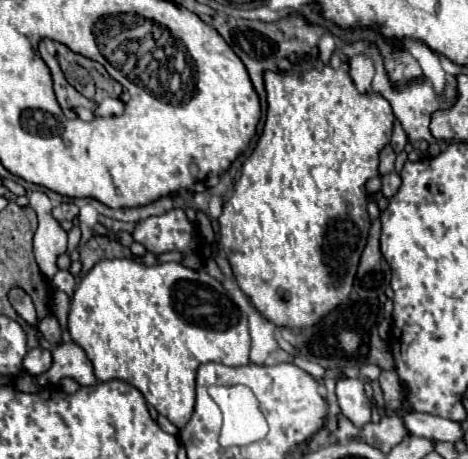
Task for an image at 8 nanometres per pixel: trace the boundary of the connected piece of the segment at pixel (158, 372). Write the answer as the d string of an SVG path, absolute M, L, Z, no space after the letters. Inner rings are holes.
M128 258L98 262L74 292L68 332L86 352L98 380L108 382L116 378L136 386L144 400L178 428L184 428L194 412L198 366L206 362L244 366L250 354L248 316L234 304L230 292L204 270L192 270L178 262L156 266L142 266Z

